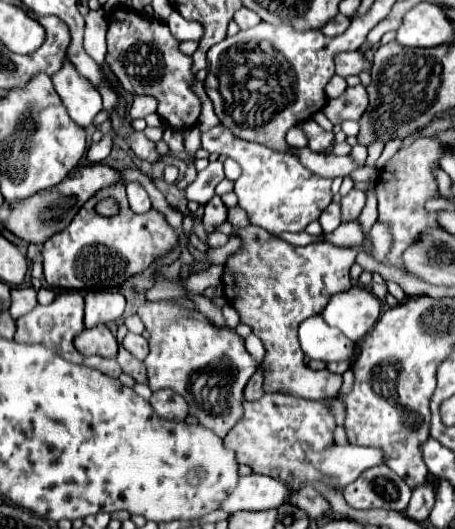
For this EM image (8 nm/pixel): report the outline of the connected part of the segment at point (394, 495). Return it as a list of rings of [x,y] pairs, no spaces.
[[[386,465],[370,467],[342,493],[352,509],[404,511],[410,501],[410,487]]]

